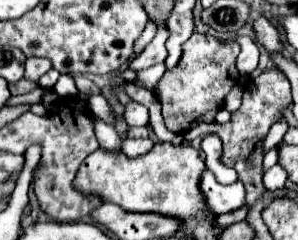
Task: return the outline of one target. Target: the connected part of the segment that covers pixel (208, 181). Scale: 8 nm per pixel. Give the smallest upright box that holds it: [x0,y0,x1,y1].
[202,170,246,214]

